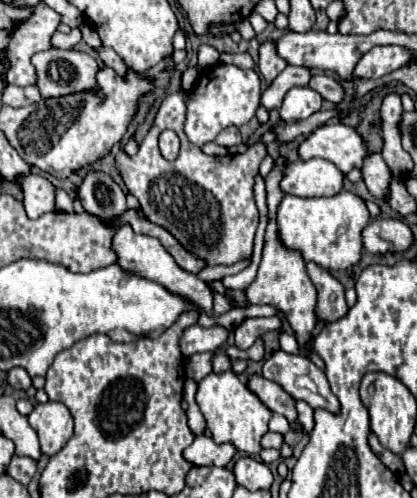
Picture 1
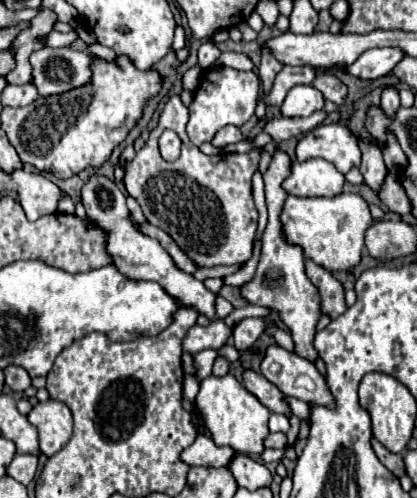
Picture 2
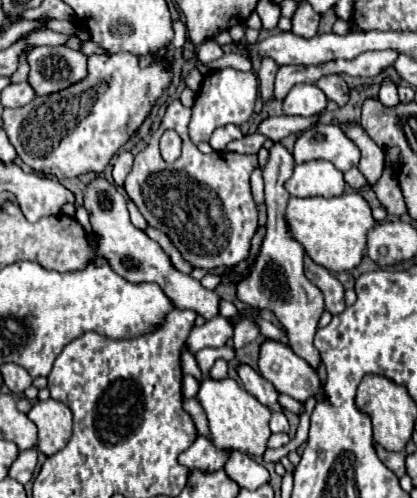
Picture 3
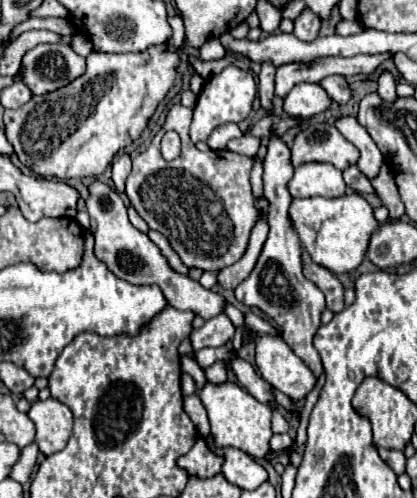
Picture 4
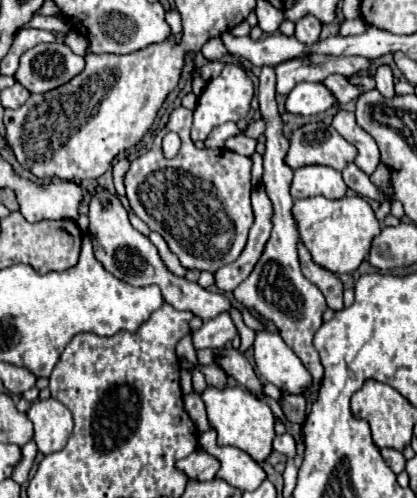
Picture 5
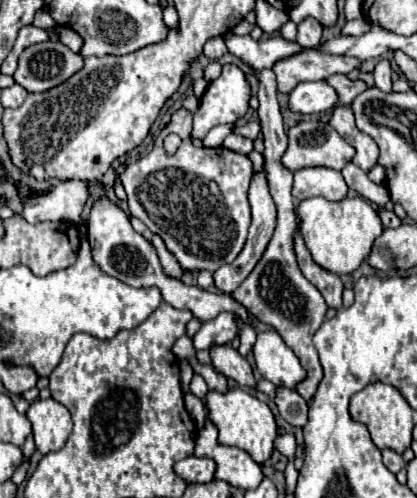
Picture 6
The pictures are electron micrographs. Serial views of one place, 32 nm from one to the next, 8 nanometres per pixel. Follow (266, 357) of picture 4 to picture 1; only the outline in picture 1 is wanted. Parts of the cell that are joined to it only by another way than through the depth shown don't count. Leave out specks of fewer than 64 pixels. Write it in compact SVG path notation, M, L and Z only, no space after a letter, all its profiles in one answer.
M274 350L262 364L262 376L280 384L284 392L296 400L308 402L312 408L338 412L338 400L328 388L326 374L306 356Z

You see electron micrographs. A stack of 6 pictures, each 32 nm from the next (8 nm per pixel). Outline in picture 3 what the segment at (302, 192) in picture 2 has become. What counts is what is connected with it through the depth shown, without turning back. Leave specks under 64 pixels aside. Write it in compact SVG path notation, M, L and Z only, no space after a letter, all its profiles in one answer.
M312 160L294 166L294 174L286 182L286 190L296 198L342 196L344 178L342 172L334 168L334 164L326 160Z

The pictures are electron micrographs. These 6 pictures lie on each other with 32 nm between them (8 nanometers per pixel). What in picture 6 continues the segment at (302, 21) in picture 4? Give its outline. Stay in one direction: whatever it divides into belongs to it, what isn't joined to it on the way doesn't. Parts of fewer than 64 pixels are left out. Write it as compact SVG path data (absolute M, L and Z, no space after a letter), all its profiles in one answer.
M304 20L298 24L298 38L296 42L302 46L302 48L320 48L322 44L322 24L318 20Z

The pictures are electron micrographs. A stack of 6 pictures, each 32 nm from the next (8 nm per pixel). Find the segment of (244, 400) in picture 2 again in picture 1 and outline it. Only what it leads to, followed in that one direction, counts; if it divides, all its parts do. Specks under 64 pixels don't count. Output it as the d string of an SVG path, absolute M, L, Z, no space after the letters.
M232 370L224 374L210 372L204 380L200 380L196 402L206 418L206 428L212 432L216 444L234 444L238 452L246 452L250 456L260 454L260 440L268 432L268 420L272 412L260 402L260 398L254 392L246 388L244 382L236 378Z

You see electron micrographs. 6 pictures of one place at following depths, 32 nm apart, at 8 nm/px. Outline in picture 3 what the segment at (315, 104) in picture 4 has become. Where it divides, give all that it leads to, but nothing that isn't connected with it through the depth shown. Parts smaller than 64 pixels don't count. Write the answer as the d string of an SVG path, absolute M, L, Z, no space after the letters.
M296 84L284 98L284 114L288 116L314 116L326 110L328 98L316 84Z

